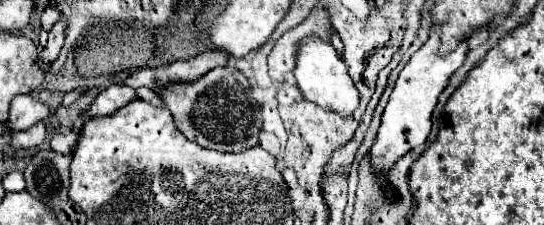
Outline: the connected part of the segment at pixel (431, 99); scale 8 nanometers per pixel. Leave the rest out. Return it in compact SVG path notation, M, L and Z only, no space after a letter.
M430 31L430 39L420 47L420 51L416 51L412 55L412 59L400 71L398 81L394 85L394 91L390 95L390 101L388 101L384 113L382 113L382 125L378 129L376 143L370 149L370 169L372 169L374 177L382 179L380 191L386 197L386 201L392 201L392 197L394 197L394 189L386 181L388 171L410 149L414 149L418 145L424 145L424 141L428 139L430 129L432 129L432 111L438 103L438 95L446 89L452 73L458 67L462 67L462 63L466 59L466 53L470 49L468 39L462 39L458 43L458 47L454 51L450 51L448 55L440 55L440 47L442 47L442 41L438 39L438 33Z

